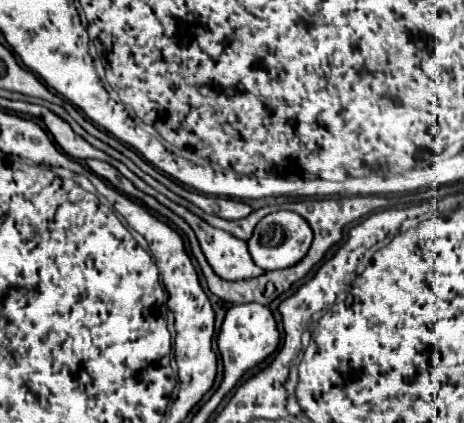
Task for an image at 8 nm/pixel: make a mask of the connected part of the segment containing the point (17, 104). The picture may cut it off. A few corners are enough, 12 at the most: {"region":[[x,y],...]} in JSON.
{"region":[[8,101],[6,109],[38,115],[56,143],[74,159],[112,161],[56,113],[42,105]]}

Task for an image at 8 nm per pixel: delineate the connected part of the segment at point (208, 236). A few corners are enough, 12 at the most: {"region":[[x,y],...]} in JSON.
{"region":[[124,163],[116,169],[194,229],[218,277],[234,281],[260,271],[246,241],[214,229],[186,207],[146,185]]}

